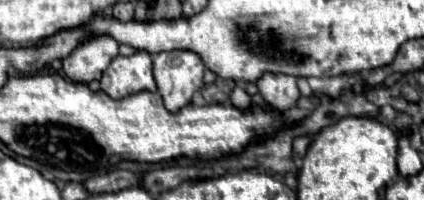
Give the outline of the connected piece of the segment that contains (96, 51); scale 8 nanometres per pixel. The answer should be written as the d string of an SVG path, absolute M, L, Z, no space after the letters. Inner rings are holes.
M95 36L63 58L63 72L71 82L99 80L109 62L119 54L119 44L109 36Z

